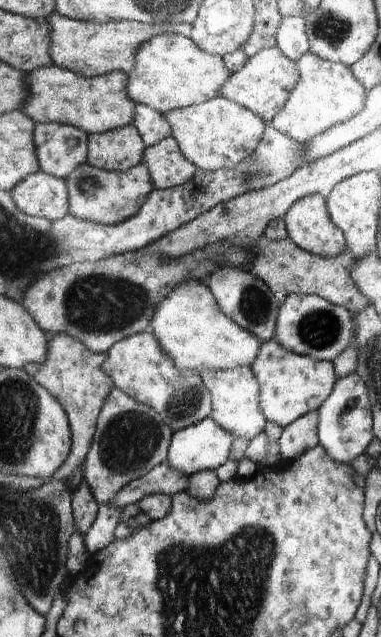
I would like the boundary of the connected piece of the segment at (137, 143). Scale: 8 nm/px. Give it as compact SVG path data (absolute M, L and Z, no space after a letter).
M135 124L111 132L89 135L86 163L107 171L122 172L143 162L146 142Z

